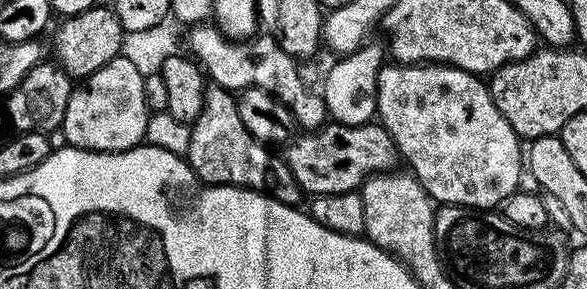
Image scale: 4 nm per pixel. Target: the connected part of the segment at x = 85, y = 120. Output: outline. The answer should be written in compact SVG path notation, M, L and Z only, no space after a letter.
M118 55L100 70L85 77L82 84L73 89L60 129L66 135L65 143L90 152L126 152L137 148L146 139L148 109L144 102L144 82L139 70Z

